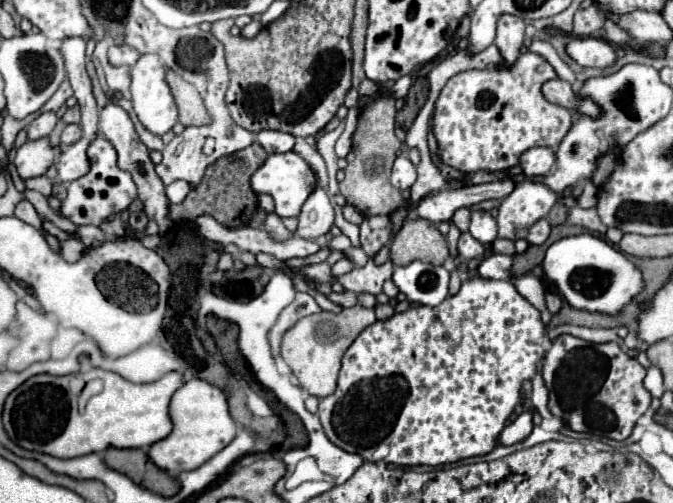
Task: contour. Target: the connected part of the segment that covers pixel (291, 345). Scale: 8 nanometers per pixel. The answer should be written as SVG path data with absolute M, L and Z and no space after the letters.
M361 304L353 308L345 308L337 314L333 312L319 312L301 318L295 326L291 326L281 342L281 356L299 380L299 384L313 396L325 398L335 392L337 386L337 374L341 368L341 358L345 350L351 346L351 342L369 326L373 324L375 308L365 308Z

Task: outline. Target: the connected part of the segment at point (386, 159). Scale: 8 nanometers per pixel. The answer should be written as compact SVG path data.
M377 96L373 98L359 114L359 124L353 134L353 152L355 160L347 164L345 178L339 182L339 192L347 198L349 204L359 208L363 216L373 214L393 214L397 208L403 208L407 202L401 196L401 190L393 188L389 182L393 160L401 148L401 140L395 136L395 98Z

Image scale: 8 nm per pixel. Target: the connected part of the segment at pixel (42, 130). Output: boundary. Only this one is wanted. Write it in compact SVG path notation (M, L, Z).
M43 112L41 116L37 116L31 124L29 124L29 138L31 140L37 140L37 138L43 138L43 136L49 136L51 130L55 128L57 124L57 114L55 112Z

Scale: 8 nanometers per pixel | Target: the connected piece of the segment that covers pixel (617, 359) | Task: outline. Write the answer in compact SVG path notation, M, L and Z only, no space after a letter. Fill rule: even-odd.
M569 334L557 336L543 358L543 380L551 392L549 410L555 416L561 416L571 426L571 430L591 432L595 436L613 440L625 440L631 434L639 416L643 416L651 404L651 394L643 386L645 374L647 370L635 358L629 358L615 342L591 344Z

